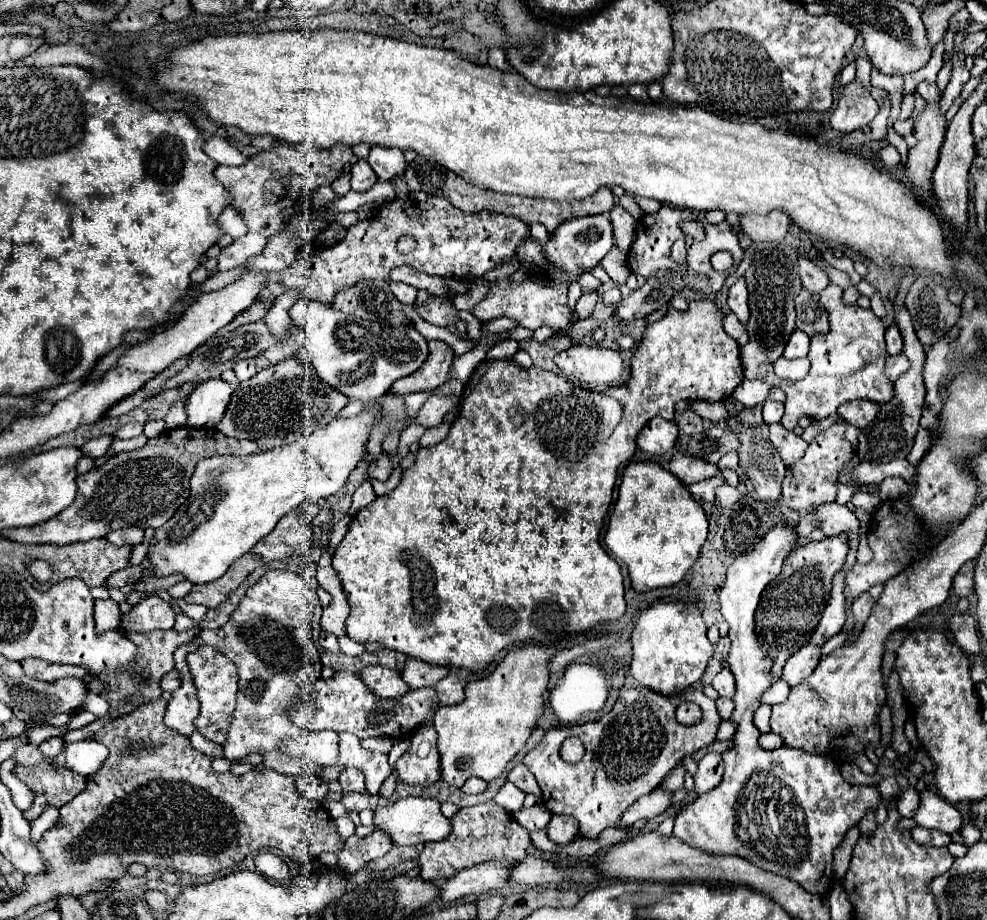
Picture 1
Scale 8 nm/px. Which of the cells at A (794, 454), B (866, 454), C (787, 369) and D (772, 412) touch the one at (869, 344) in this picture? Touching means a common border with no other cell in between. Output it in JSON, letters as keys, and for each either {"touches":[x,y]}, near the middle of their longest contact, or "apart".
{"A":{"touches":[785,427]},"B":{"touches":[892,397]},"C":{"touches":[801,378]},"D":{"touches":[783,412]}}

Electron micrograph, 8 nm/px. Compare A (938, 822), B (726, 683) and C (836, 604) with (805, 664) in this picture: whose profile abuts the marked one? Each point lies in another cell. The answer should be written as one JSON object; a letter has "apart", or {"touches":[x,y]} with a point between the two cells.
{"A":"apart","B":"apart","C":{"touches":[815,644]}}

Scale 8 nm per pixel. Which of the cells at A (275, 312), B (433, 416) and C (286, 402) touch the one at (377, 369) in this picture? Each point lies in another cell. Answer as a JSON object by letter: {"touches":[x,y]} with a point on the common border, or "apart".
{"A":{"touches":[290,307]},"B":"apart","C":{"touches":[321,378]}}

